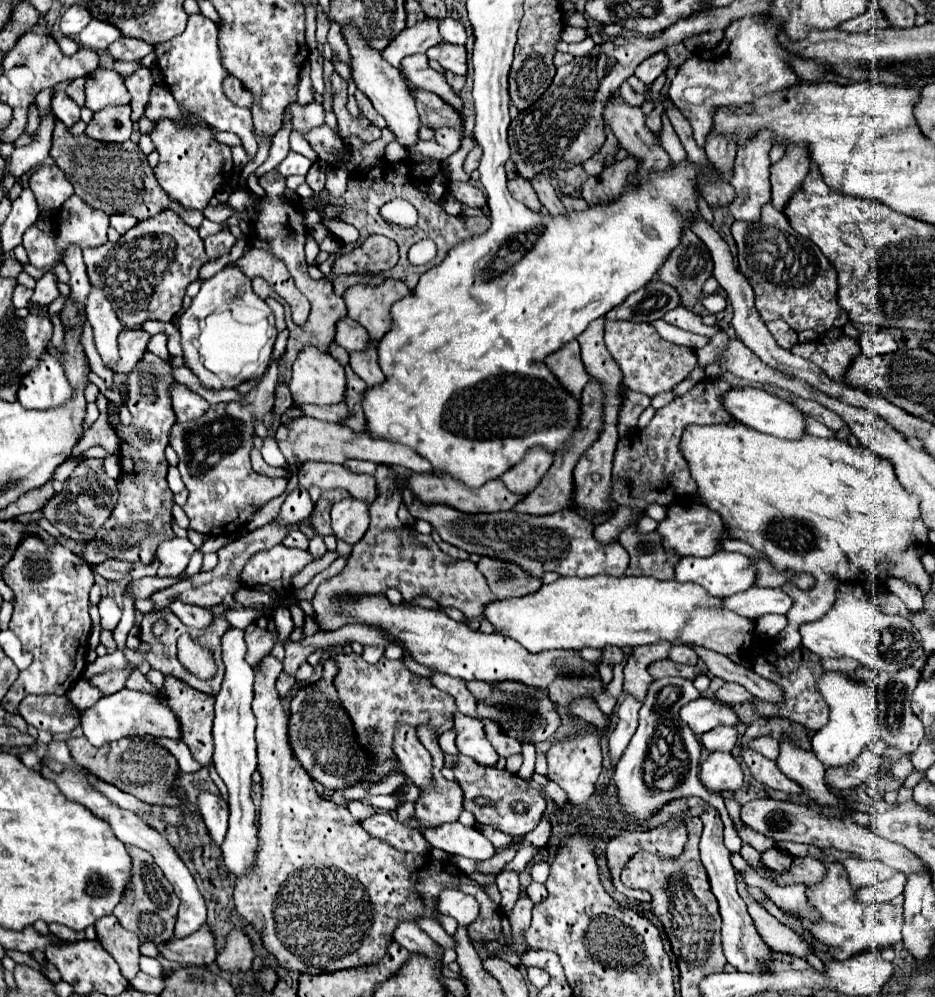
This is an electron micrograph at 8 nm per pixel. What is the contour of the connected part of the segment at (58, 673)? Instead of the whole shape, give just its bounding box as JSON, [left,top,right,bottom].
[2,532,96,712]

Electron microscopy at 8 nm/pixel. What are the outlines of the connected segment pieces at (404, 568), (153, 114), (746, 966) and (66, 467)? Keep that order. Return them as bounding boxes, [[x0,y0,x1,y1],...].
[[312,464,494,630],[146,86,182,120],[700,808,774,972],[54,452,84,482]]

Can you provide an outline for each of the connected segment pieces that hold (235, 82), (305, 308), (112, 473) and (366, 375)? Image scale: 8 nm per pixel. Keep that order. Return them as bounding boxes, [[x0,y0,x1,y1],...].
[[222,74,254,110],[288,276,310,324],[102,454,120,478],[348,344,384,386]]

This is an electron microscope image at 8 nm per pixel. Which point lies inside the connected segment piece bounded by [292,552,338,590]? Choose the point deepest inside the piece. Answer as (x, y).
(300, 580)

